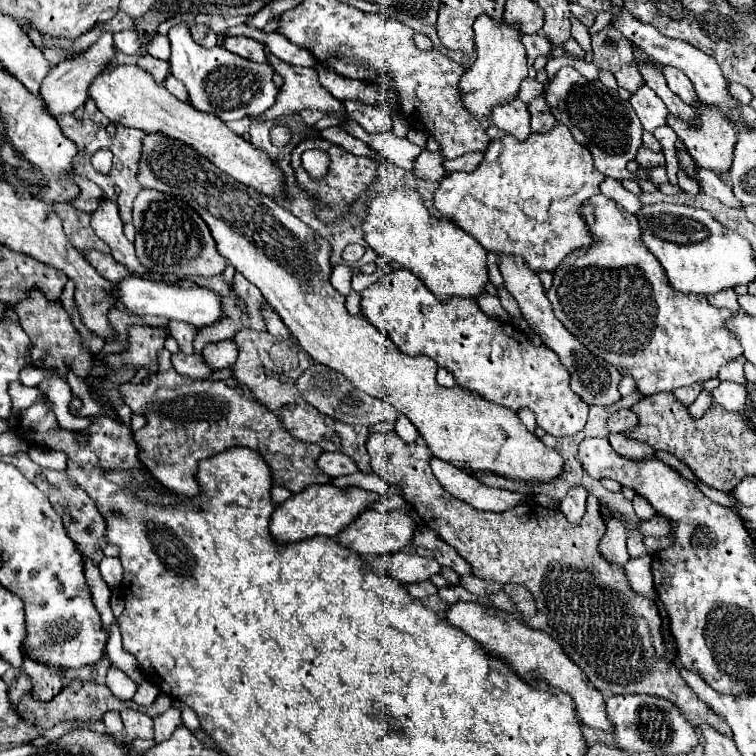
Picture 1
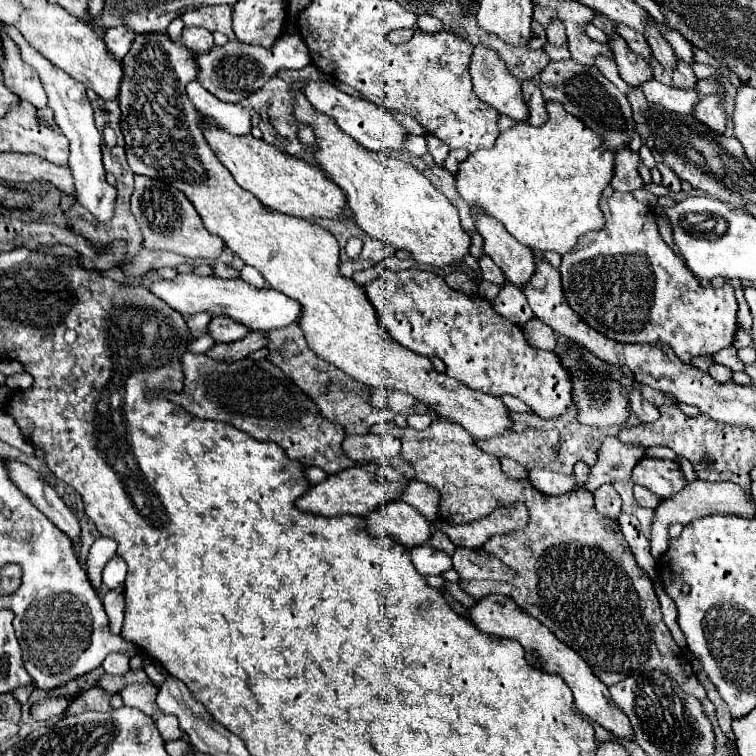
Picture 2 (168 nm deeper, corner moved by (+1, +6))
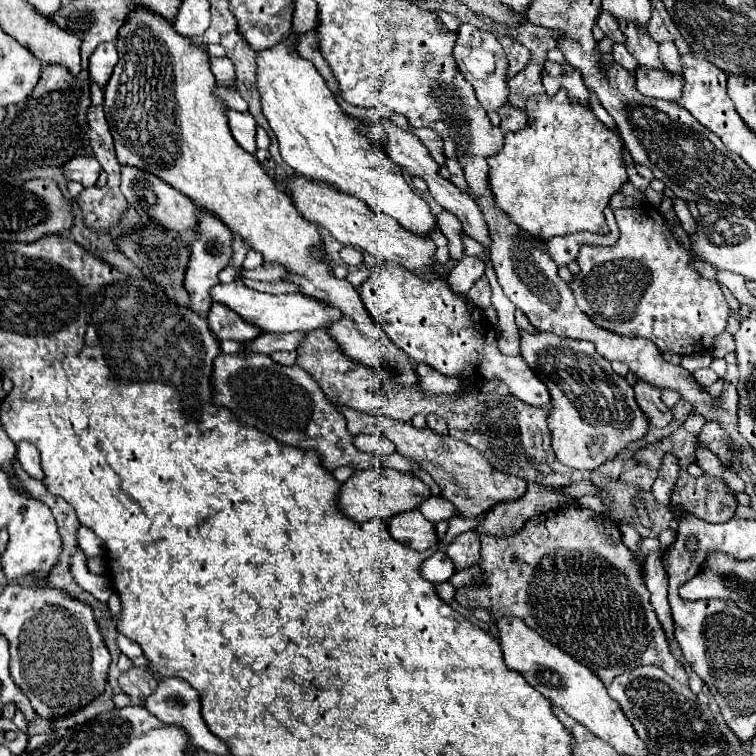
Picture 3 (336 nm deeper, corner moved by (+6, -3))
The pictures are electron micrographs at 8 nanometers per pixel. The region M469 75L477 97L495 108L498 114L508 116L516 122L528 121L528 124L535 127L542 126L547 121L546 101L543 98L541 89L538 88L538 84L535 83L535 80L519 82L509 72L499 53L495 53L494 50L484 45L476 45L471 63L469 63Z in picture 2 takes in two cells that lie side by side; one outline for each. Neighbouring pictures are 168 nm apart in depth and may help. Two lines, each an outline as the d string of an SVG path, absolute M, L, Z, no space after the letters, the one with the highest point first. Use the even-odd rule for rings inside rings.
M484 45L474 47L471 63L469 63L469 75L472 79L473 90L480 100L495 108L498 114L508 116L516 122L525 122L529 118L529 108L522 96L522 82L519 82L506 67L499 53Z
M526 80L522 82L522 96L529 108L528 124L538 127L545 124L548 119L548 113L546 110L546 101L543 98L541 89L538 88L538 84L535 80Z

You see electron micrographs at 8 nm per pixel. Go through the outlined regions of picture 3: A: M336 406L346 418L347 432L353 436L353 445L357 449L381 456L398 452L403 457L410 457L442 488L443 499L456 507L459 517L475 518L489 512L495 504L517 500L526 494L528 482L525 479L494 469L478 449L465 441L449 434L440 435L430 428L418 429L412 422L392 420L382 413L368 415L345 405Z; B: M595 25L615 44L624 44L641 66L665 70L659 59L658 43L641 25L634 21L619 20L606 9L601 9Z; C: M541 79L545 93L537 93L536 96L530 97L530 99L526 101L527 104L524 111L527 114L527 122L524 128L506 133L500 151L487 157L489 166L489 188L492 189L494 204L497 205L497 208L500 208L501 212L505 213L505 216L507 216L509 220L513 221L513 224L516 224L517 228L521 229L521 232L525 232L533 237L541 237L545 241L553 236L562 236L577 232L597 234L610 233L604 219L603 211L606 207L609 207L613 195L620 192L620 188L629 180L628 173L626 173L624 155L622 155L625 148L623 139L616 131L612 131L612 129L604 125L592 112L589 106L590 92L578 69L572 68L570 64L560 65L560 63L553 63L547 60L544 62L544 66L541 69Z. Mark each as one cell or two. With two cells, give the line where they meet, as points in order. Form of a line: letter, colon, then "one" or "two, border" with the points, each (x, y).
A: two, border (353, 436), (363, 433), (376, 433), (385, 436), (395, 447), (396, 451)
B: two, border (616, 18), (615, 21), (625, 39), (624, 43)
C: two, border (545, 91), (548, 95), (553, 95), (562, 87), (573, 98), (588, 106)

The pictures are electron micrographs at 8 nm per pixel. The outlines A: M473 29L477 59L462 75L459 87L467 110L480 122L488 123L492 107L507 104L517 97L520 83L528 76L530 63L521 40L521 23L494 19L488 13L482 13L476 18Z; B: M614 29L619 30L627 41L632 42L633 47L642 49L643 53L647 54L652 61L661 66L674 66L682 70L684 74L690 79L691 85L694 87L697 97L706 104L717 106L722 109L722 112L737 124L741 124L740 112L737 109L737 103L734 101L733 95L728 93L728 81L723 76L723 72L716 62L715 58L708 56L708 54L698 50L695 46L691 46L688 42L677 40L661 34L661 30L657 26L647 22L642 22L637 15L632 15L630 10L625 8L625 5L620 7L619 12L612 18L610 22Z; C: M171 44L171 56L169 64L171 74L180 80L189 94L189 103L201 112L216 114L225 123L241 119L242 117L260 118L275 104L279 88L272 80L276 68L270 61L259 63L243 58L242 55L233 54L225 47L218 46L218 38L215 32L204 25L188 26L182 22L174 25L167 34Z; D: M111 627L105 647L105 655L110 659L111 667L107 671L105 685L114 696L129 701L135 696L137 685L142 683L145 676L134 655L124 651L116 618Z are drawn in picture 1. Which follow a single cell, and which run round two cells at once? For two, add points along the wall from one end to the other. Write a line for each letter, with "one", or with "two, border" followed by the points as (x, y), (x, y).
A: one
B: one
C: two, border (189, 26), (189, 34), (200, 45), (207, 48), (216, 45)
D: two, border (111, 665), (119, 667), (136, 685)

